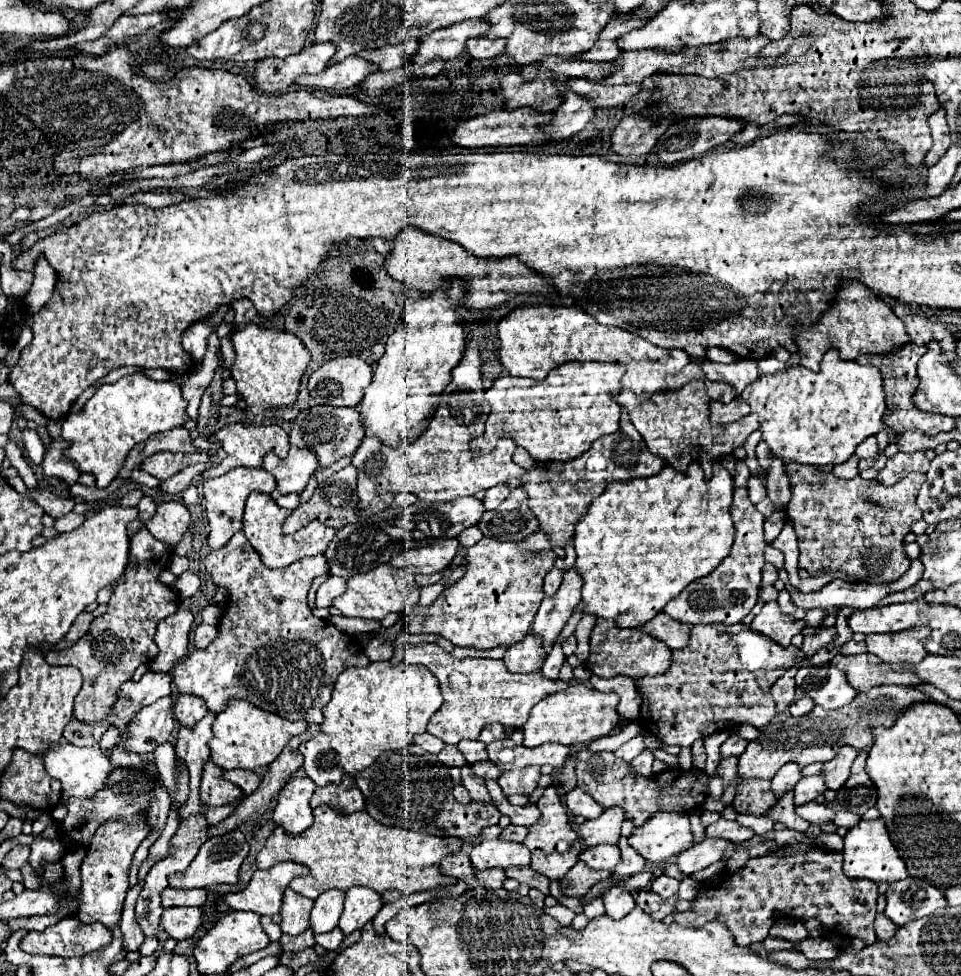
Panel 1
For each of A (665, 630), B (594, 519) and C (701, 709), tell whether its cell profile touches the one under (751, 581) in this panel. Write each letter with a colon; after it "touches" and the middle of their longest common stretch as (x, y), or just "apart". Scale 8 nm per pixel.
A: touches (676, 619)
B: touches (720, 561)
C: touches (716, 623)

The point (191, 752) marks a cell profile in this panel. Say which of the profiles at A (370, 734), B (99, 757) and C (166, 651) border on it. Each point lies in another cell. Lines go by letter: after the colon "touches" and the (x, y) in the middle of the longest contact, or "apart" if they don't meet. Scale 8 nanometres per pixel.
A: apart
B: apart
C: apart

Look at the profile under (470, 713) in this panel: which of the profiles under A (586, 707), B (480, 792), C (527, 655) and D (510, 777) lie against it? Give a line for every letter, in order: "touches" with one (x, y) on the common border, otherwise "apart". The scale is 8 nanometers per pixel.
A: touches (542, 699)
B: apart
C: touches (515, 672)
D: apart

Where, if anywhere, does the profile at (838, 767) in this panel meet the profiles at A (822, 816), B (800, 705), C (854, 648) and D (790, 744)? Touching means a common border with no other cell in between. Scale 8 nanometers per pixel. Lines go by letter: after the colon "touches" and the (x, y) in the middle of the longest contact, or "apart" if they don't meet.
A: apart
B: apart
C: apart
D: touches (838, 751)

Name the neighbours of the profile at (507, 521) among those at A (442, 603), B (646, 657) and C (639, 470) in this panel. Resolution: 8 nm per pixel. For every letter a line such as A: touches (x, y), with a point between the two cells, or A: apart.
A: touches (501, 539)
B: apart
C: touches (530, 507)

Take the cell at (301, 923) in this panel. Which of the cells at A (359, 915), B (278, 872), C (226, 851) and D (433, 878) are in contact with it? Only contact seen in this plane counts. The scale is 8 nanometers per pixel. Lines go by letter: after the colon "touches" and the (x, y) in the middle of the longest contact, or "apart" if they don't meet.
A: apart
B: touches (282, 899)
C: apart
D: touches (301, 894)

